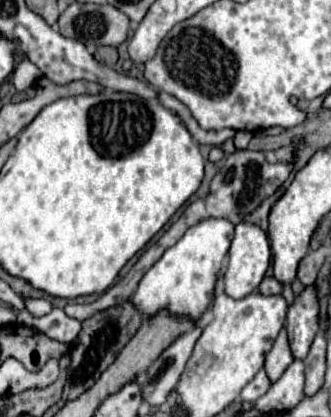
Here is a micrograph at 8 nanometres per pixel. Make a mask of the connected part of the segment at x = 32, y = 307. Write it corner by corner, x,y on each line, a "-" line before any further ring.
24,298
26,309
35,317
42,317
48,314
54,306
44,298

